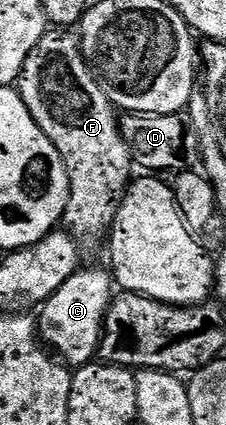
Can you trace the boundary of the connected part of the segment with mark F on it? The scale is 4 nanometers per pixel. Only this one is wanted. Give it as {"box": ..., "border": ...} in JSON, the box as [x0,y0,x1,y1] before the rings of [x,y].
{"box":[17,30,132,249],"border":[[[49,30],[43,35],[43,41],[25,58],[25,66],[17,81],[17,91],[25,102],[27,113],[33,114],[33,122],[41,126],[43,139],[65,162],[67,181],[71,189],[67,205],[63,211],[62,227],[75,240],[81,242],[84,249],[95,248],[108,239],[111,224],[117,218],[119,204],[123,194],[132,183],[131,151],[123,137],[121,116],[107,97],[107,90],[92,72],[83,55],[80,37],[71,30]]]}

